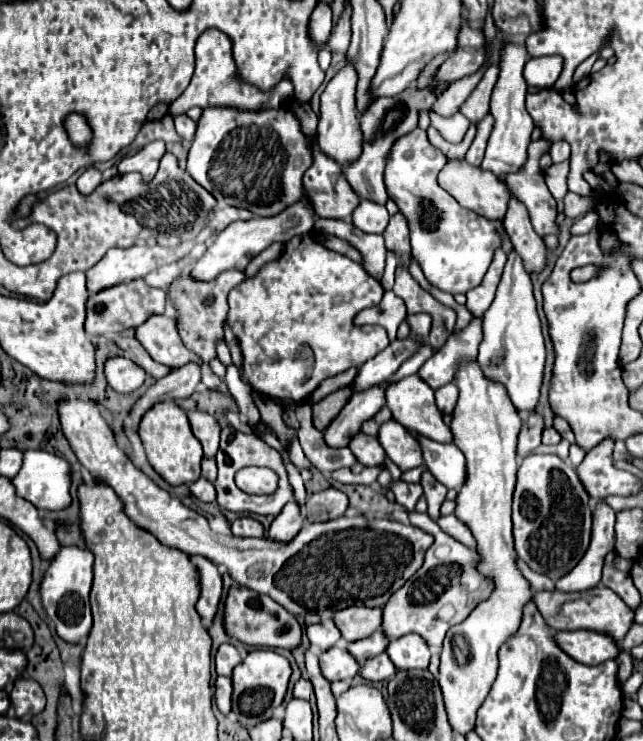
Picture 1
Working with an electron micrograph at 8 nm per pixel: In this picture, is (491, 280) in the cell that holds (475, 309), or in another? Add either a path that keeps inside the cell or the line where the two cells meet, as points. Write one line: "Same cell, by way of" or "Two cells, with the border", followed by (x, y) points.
Same cell, by way of (487, 295)

